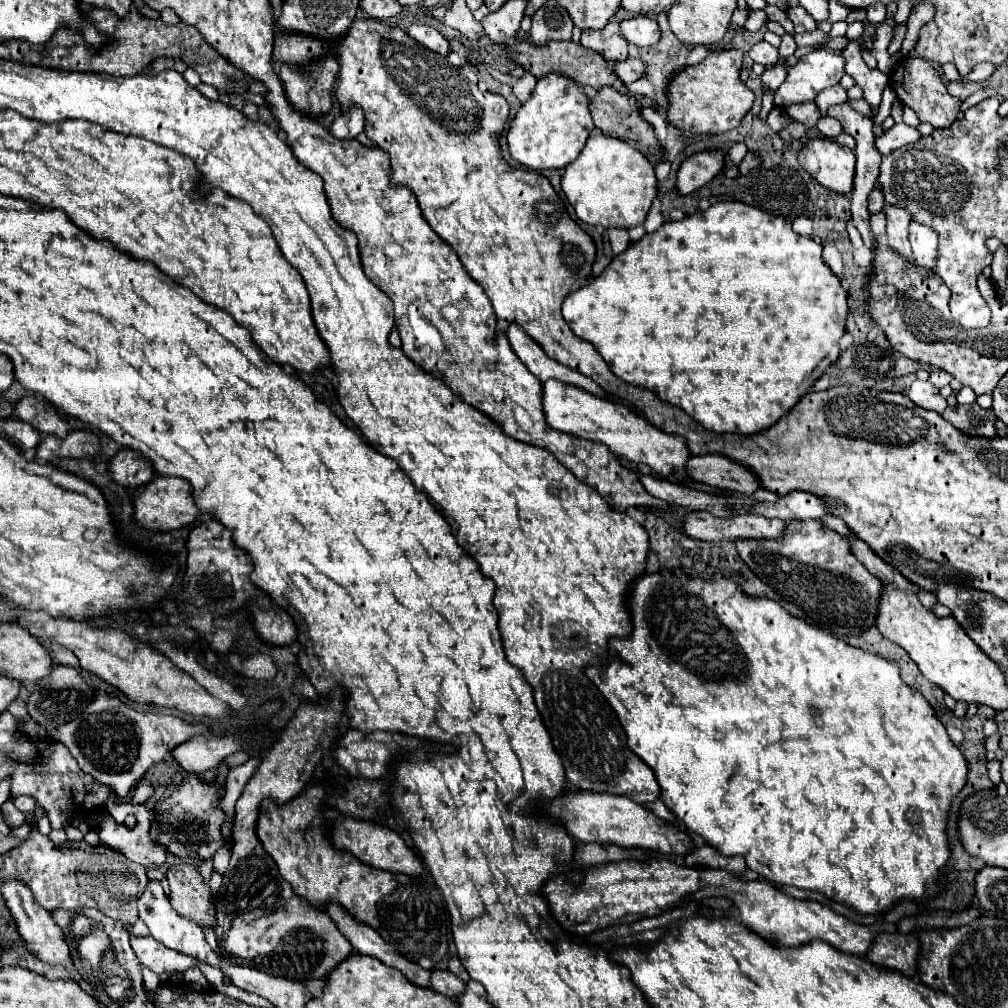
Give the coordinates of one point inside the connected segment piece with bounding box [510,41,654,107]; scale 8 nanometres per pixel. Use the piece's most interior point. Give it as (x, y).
(566, 57)

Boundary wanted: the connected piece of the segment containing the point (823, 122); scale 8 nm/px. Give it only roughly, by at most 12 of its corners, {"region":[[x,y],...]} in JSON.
{"region":[[822,117],[818,131],[824,137],[838,137],[842,125],[838,119]]}

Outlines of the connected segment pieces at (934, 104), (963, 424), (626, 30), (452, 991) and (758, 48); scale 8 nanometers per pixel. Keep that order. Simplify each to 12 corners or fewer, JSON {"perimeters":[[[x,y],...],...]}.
{"perimeters":[[[904,57],[890,75],[900,103],[948,129],[960,111],[940,73]],[[978,403],[948,407],[942,415],[960,433],[998,435],[992,409]],[[656,19],[622,21],[628,43],[650,47],[660,39]],[[450,971],[432,973],[432,989],[456,1001],[466,983]],[[766,41],[750,49],[760,65],[776,65],[778,49]]]}

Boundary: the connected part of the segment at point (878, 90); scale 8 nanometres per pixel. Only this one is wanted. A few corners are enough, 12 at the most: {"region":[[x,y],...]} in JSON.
{"region":[[848,41],[842,55],[846,73],[862,87],[872,105],[874,121],[888,75],[870,69],[862,59],[864,47]]}

